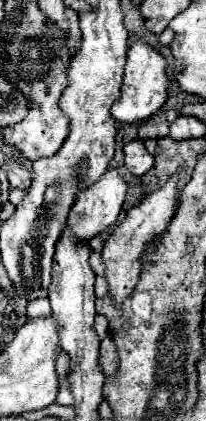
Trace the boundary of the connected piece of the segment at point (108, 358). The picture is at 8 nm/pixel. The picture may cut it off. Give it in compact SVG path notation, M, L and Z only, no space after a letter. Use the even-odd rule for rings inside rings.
M110 336L100 342L100 370L106 374L106 378L114 376L118 370L118 352Z

